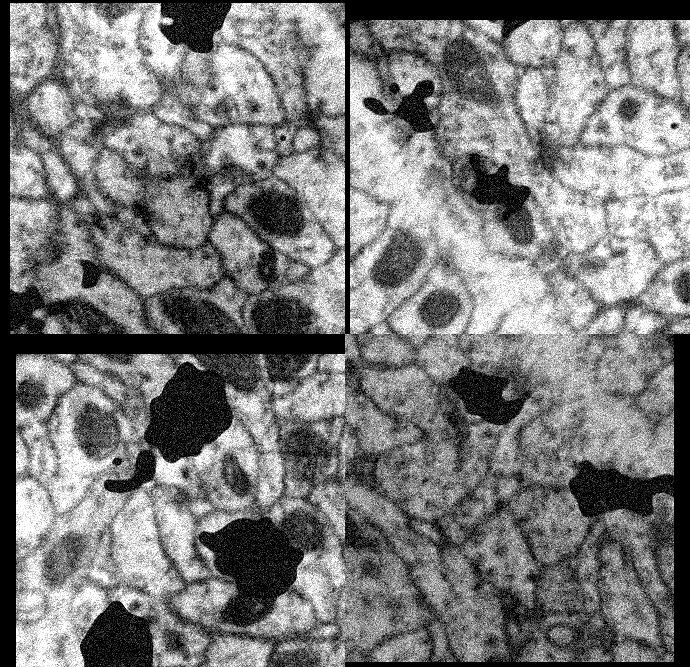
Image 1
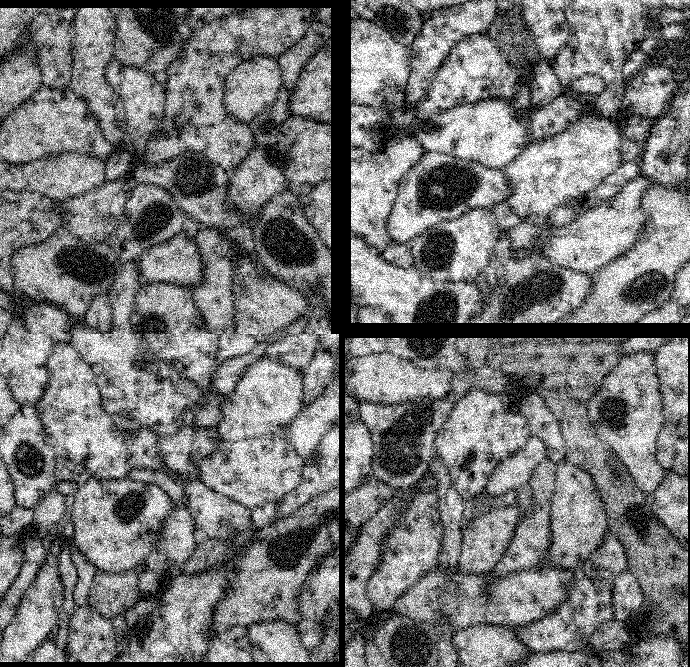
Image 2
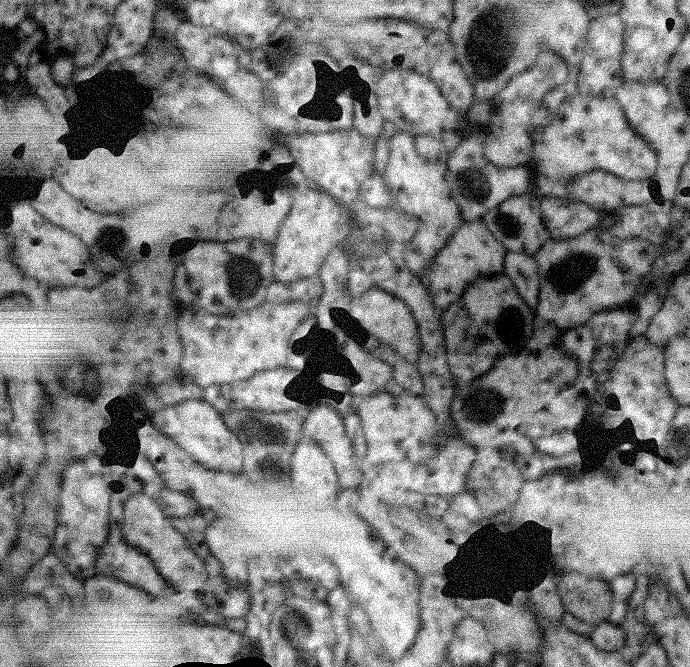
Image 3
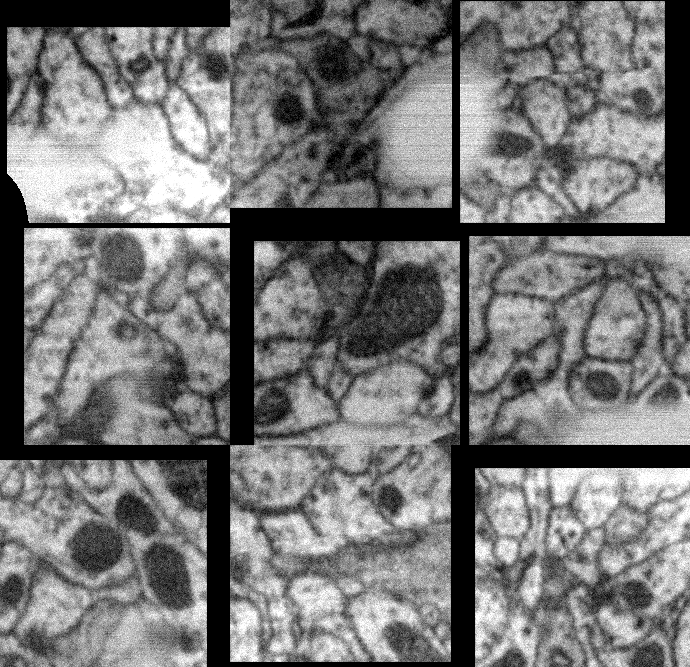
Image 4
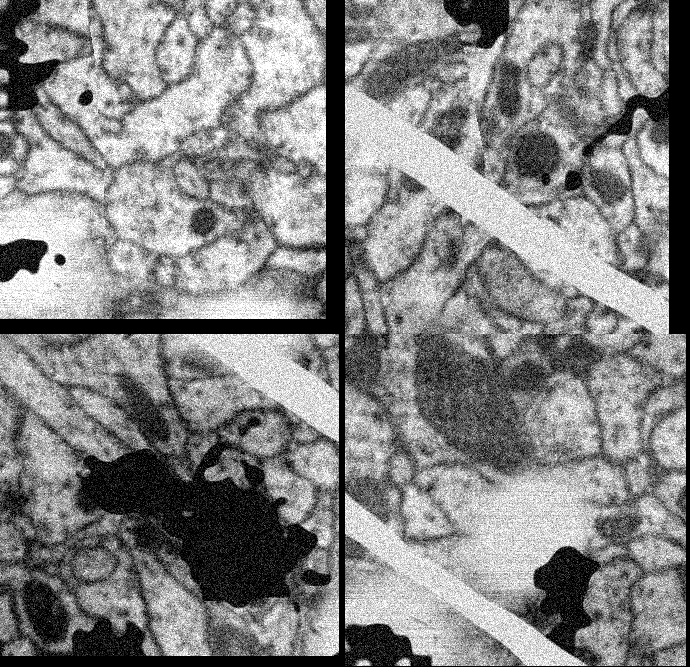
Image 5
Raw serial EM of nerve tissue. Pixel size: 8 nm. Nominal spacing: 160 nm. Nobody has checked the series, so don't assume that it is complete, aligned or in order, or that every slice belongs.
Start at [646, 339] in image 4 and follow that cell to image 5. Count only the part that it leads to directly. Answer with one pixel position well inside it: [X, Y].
[664, 400]

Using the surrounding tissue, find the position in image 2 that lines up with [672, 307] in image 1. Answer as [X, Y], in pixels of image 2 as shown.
[1, 302]

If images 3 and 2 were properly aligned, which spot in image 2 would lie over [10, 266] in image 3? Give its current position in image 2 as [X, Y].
[665, 244]

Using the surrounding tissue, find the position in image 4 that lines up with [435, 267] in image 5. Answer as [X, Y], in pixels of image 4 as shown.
[175, 581]

